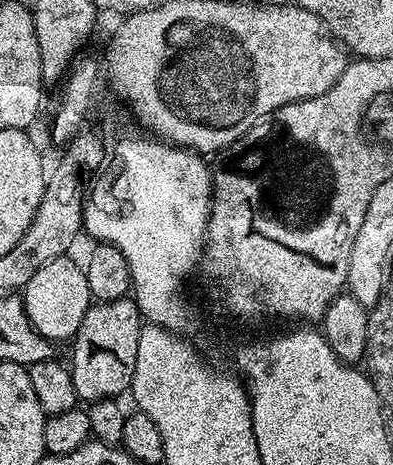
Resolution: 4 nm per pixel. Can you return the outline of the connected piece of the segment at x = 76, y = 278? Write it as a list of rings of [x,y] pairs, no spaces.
[[[68,256],[54,258],[54,262],[46,262],[34,278],[22,290],[24,309],[38,334],[53,342],[71,341],[76,335],[78,326],[82,326],[82,318],[93,303],[90,286],[86,286],[86,274],[79,263],[75,264]]]

